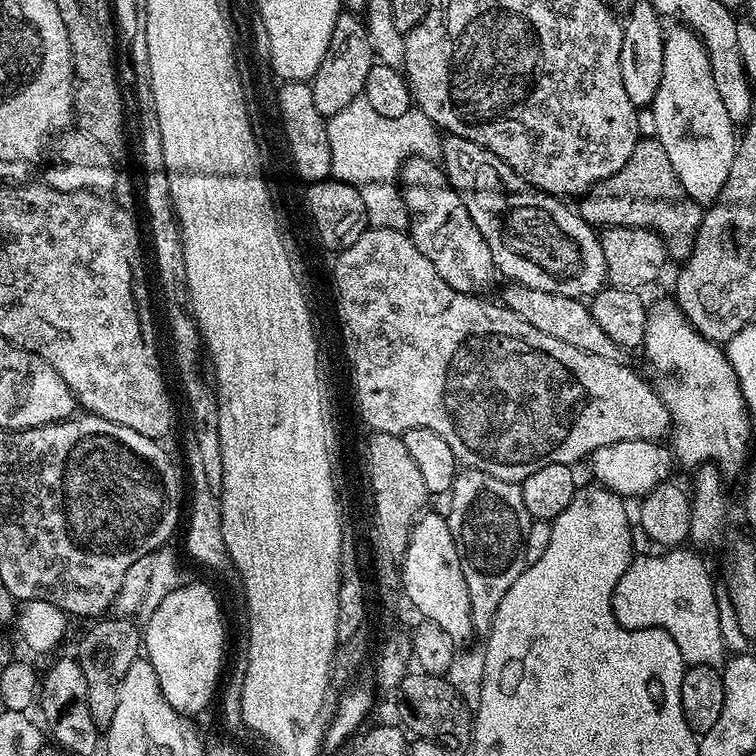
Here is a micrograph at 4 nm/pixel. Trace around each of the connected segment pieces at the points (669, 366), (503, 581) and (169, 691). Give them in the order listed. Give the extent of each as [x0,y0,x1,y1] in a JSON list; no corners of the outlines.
[[643,306,754,474],[446,468,534,634],[142,583,224,717]]

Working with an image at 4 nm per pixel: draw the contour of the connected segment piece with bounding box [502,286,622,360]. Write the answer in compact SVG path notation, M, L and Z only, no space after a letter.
M526 286L510 288L505 298L502 298L504 306L518 314L524 321L530 322L542 333L549 334L552 338L559 338L562 342L567 342L580 350L586 350L587 353L598 354L598 358L621 359L622 349L614 342L610 342L610 338L603 333L602 326L598 326L598 321L594 319L591 309L581 299L554 295L554 293L542 292Z

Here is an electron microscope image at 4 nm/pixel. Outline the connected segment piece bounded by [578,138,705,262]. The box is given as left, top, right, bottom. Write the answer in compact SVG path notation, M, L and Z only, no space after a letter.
M641 138L630 154L630 162L610 178L589 188L578 200L578 211L586 223L597 230L606 228L649 228L664 240L669 257L683 262L694 250L696 231L705 209L678 182L666 150L655 138Z

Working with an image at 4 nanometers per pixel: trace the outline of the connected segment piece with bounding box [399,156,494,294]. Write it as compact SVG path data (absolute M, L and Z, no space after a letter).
M409 157L400 168L399 190L408 208L408 228L412 240L418 250L434 262L434 270L442 274L442 282L459 292L483 293L483 288L494 275L490 246L486 246L482 230L474 226L474 218L470 218L443 167L424 157Z

